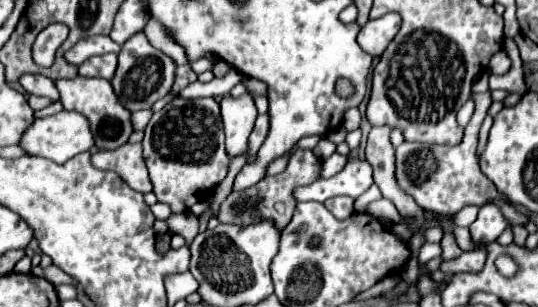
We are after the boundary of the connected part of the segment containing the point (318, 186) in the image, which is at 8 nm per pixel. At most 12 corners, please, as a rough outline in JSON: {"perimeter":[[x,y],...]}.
{"perimeter":[[348,158],[328,180],[296,188],[294,198],[358,198],[372,186],[368,160]]}

